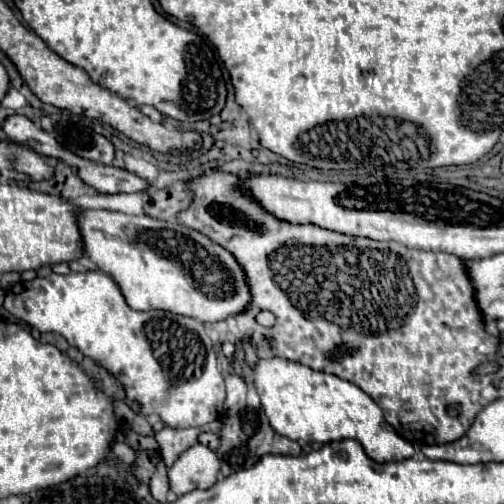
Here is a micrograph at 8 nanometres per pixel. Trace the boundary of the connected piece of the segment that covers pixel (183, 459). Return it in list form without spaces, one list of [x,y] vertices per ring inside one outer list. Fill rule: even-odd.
[[[200,443],[186,449],[178,461],[168,469],[170,489],[176,495],[184,495],[192,489],[208,489],[216,483],[220,461],[216,453]]]

